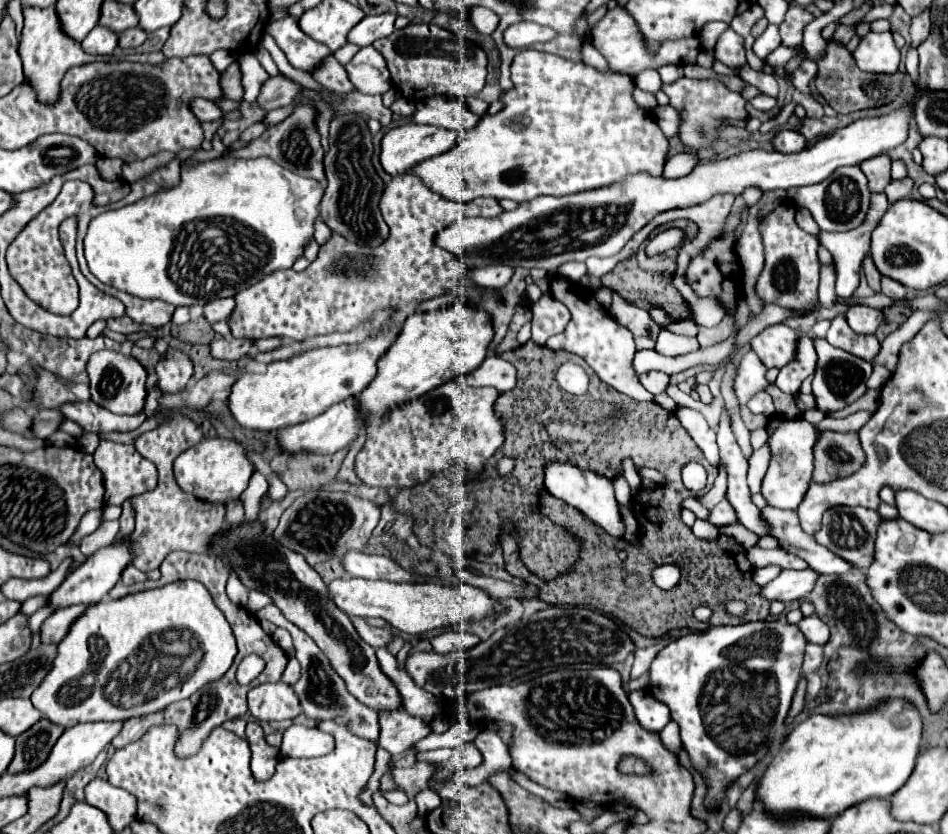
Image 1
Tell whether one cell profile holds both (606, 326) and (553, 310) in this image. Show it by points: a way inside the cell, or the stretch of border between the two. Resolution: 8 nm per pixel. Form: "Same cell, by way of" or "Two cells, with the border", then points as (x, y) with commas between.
Two cells, with the border (545, 346), (550, 337), (564, 332), (571, 319), (568, 307), (561, 301), (554, 299), (550, 292)

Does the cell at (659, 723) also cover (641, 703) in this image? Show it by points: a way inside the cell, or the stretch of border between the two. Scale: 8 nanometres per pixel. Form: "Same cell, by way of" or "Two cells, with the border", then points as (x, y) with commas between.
Same cell, by way of (656, 715), (649, 713)

